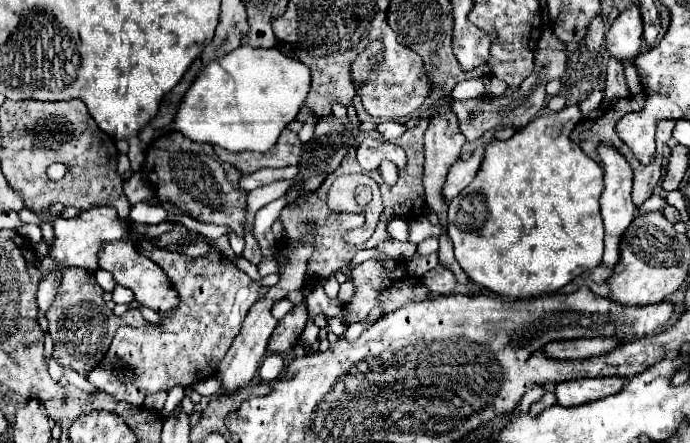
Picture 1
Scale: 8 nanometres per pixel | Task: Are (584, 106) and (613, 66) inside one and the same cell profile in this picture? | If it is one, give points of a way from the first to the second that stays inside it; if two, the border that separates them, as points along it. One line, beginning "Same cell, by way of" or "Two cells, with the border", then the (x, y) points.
Two cells, with the border (603, 107), (603, 99), (605, 99), (604, 91)

